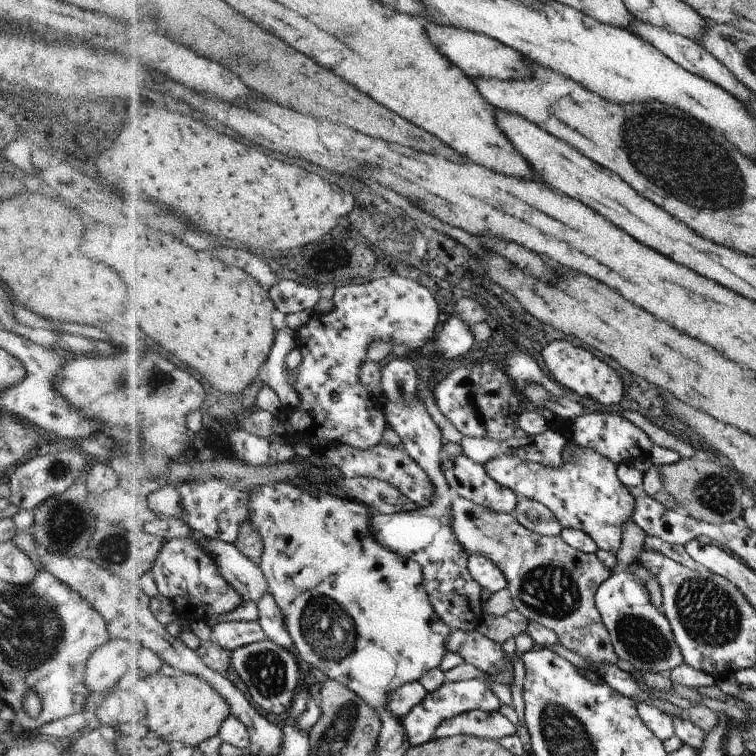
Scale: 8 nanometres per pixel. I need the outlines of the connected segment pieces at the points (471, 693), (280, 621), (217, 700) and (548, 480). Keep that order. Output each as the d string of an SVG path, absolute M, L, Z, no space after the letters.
M480 679L464 681L445 681L436 691L428 692L421 705L414 706L405 719L400 719L404 727L406 737L411 746L419 746L435 738L437 729L448 721L463 713L470 713L474 710L482 710L490 713L497 713L501 710L502 703L492 692L488 685Z
M270 592L260 603L260 623L268 638L279 646L291 649L296 646L291 631L289 630L284 612L278 605L277 599Z
M162 672L152 676L142 676L132 682L144 696L149 717L145 730L157 734L176 746L200 747L204 742L221 734L221 729L233 715L229 702L210 682L189 673L168 677Z
M570 442L561 453L561 466L550 467L520 459L517 455L494 458L483 468L517 498L544 504L556 516L562 529L579 529L588 534L599 549L616 555L621 548L624 524L633 517L635 501L629 488L616 475L618 465L589 447Z

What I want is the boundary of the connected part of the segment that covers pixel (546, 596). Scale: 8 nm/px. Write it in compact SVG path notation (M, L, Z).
M453 495L453 497L452 530L458 542L469 555L481 555L488 558L504 574L515 610L528 622L535 621L552 630L557 635L559 644L580 655L586 661L594 665L603 663L617 665L620 659L612 647L608 630L602 623L594 599L600 584L614 574L612 570L602 564L595 553L575 550L566 544L560 535L541 536L518 523L513 514L496 513L459 495Z

